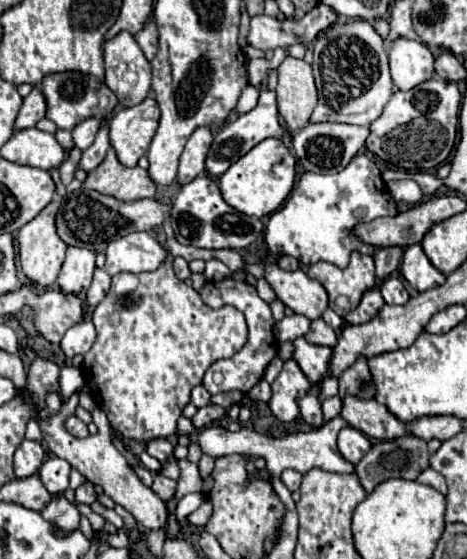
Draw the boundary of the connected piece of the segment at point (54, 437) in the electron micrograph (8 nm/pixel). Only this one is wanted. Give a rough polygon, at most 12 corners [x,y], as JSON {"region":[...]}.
{"region":[[74,392],[54,418],[40,422],[46,446],[146,528],[166,528],[168,508],[138,480],[99,430],[80,440],[66,432]]}

